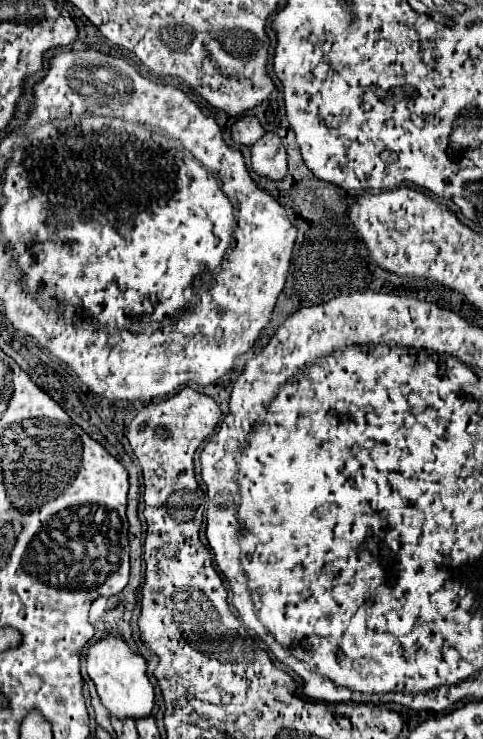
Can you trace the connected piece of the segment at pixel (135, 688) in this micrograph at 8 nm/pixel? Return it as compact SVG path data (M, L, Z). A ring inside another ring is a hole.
M110 631L100 643L92 645L86 653L86 671L96 685L102 705L112 717L118 719L144 719L154 713L154 689L146 677L146 661L142 655L134 653L118 633Z

